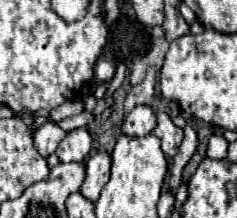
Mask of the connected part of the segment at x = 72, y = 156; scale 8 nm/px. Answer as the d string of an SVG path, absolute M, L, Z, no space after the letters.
M75 128L67 132L63 142L57 148L57 156L61 162L83 162L93 146L93 138L87 128Z

